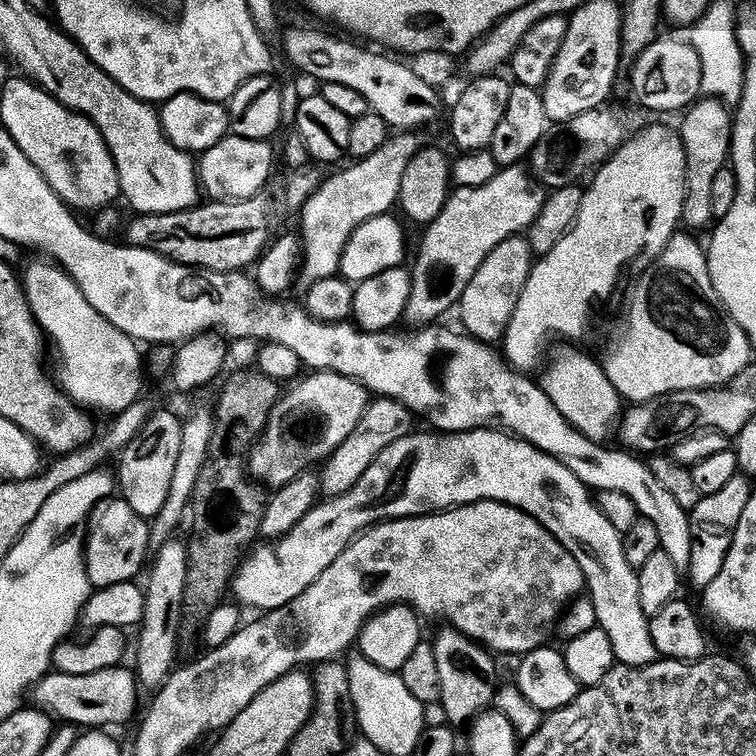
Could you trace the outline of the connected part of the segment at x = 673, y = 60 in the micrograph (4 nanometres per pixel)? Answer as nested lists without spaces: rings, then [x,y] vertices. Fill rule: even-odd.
[[[654,39],[650,46],[631,57],[630,64],[632,69],[628,72],[628,84],[632,87],[632,96],[652,112],[683,113],[701,95],[702,68],[694,46],[687,39]]]

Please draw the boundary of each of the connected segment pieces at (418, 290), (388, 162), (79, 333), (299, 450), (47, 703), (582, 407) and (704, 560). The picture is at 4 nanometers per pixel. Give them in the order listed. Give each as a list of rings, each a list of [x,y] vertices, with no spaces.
[[[505,164],[482,186],[473,188],[453,187],[448,193],[442,210],[438,210],[438,218],[434,218],[423,229],[424,237],[420,240],[420,249],[416,252],[416,261],[410,264],[412,285],[410,296],[404,307],[404,316],[413,320],[413,325],[428,326],[436,320],[448,307],[452,308],[466,290],[466,282],[474,278],[474,270],[484,261],[486,254],[498,246],[506,238],[523,233],[534,222],[538,210],[542,210],[542,202],[546,195],[539,180],[527,167],[520,164]]]
[[[400,130],[389,135],[388,141],[374,150],[374,154],[359,157],[349,168],[333,176],[325,175],[308,200],[299,207],[298,235],[302,241],[302,259],[298,276],[304,279],[305,285],[337,275],[340,255],[352,231],[367,219],[387,213],[397,203],[398,186],[402,182],[402,173],[406,171],[406,162],[410,162],[422,147],[422,140],[416,136],[419,135],[412,130]]]
[[[39,259],[25,270],[22,287],[41,333],[52,339],[60,355],[60,390],[86,410],[120,412],[143,393],[144,356],[138,350],[137,341],[98,314],[63,268],[47,259]]]
[[[312,370],[304,375],[269,410],[264,430],[254,444],[255,451],[260,451],[260,472],[268,476],[272,486],[290,483],[315,460],[320,462],[329,456],[350,430],[354,430],[370,403],[368,389],[349,376],[323,370]]]
[[[117,666],[114,668],[103,668],[102,670],[94,670],[90,674],[62,674],[55,670],[49,670],[32,685],[30,689],[30,697],[32,696],[31,703],[35,707],[42,709],[43,712],[51,714],[53,717],[59,718],[61,721],[67,722],[73,726],[87,726],[89,729],[96,730],[101,726],[108,726],[104,724],[120,724],[123,720],[128,720],[132,716],[132,711],[136,708],[136,692],[138,693],[138,681],[136,678],[136,673],[131,667],[124,668],[125,666]]]
[[[560,346],[556,353],[552,356],[552,361],[548,365],[543,365],[544,373],[538,376],[540,389],[546,394],[546,398],[550,398],[550,402],[554,406],[558,406],[558,414],[562,414],[562,418],[566,418],[566,422],[570,422],[572,428],[577,428],[581,434],[590,440],[597,442],[607,441],[607,436],[613,435],[614,429],[617,427],[618,421],[622,415],[622,398],[614,390],[614,386],[610,382],[610,378],[606,378],[603,363],[599,359],[591,360],[584,352],[578,352],[574,346]]]
[[[737,474],[730,478],[730,482],[714,494],[701,496],[698,503],[691,508],[688,520],[692,524],[692,537],[690,538],[690,562],[686,569],[686,580],[702,590],[718,578],[718,570],[722,570],[722,562],[726,562],[726,554],[732,545],[734,530],[738,526],[738,518],[742,518],[742,510],[750,494],[754,491],[754,484],[749,477]]]

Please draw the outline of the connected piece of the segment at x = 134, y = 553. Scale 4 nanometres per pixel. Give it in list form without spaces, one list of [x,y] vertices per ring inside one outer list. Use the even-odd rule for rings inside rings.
[[[113,494],[106,500],[98,501],[88,515],[84,541],[84,564],[90,584],[102,588],[112,583],[135,581],[140,567],[142,572],[150,556],[149,527],[149,521],[130,510],[130,506],[119,495]]]

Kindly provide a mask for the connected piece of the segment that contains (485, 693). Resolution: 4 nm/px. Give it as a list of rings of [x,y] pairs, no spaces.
[[[444,626],[444,629],[432,638],[431,645],[437,661],[439,701],[446,711],[448,724],[467,725],[477,713],[489,707],[495,699],[497,687],[495,657],[483,645],[471,641],[451,626]]]

